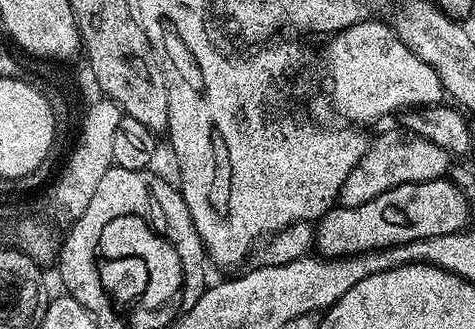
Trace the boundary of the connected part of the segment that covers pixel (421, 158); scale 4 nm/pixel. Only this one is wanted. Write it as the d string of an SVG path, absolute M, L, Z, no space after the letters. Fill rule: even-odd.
M405 130L386 132L378 141L371 143L366 149L364 158L348 174L344 186L340 190L337 203L343 208L364 206L364 202L372 202L380 194L405 184L419 184L429 180L441 180L447 175L452 157L436 142L428 142Z

